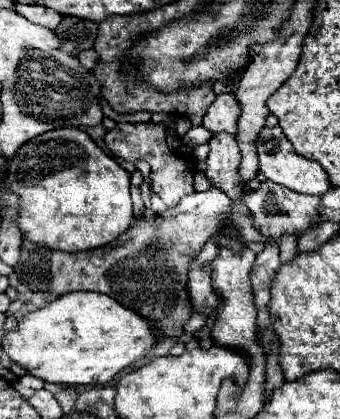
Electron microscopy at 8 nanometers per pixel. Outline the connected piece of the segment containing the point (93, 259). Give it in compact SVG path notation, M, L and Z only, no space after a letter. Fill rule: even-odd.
M208 188L206 192L184 196L176 206L152 220L134 220L124 234L106 246L80 254L54 252L48 290L60 296L74 290L108 294L122 306L146 318L158 338L178 338L184 334L184 326L194 314L188 298L188 272L192 258L226 222L234 222L246 242L262 240L260 232L250 224L250 212L246 212L242 200L234 204L218 188Z

